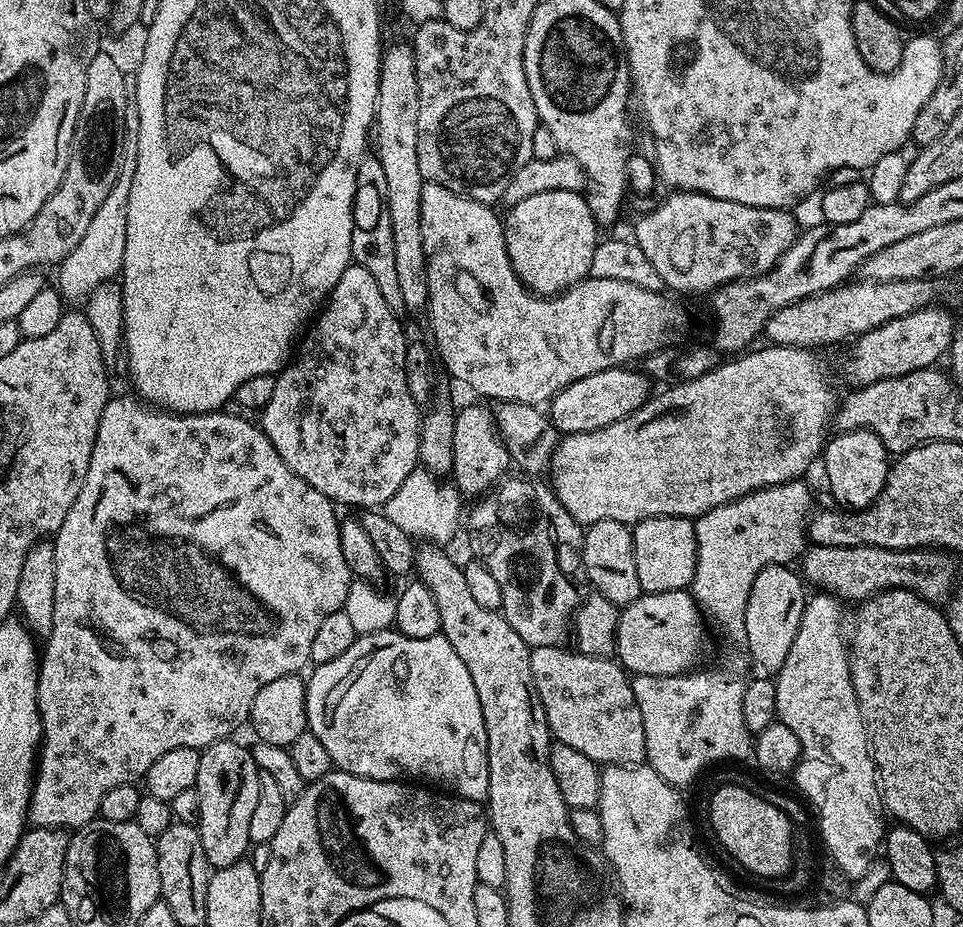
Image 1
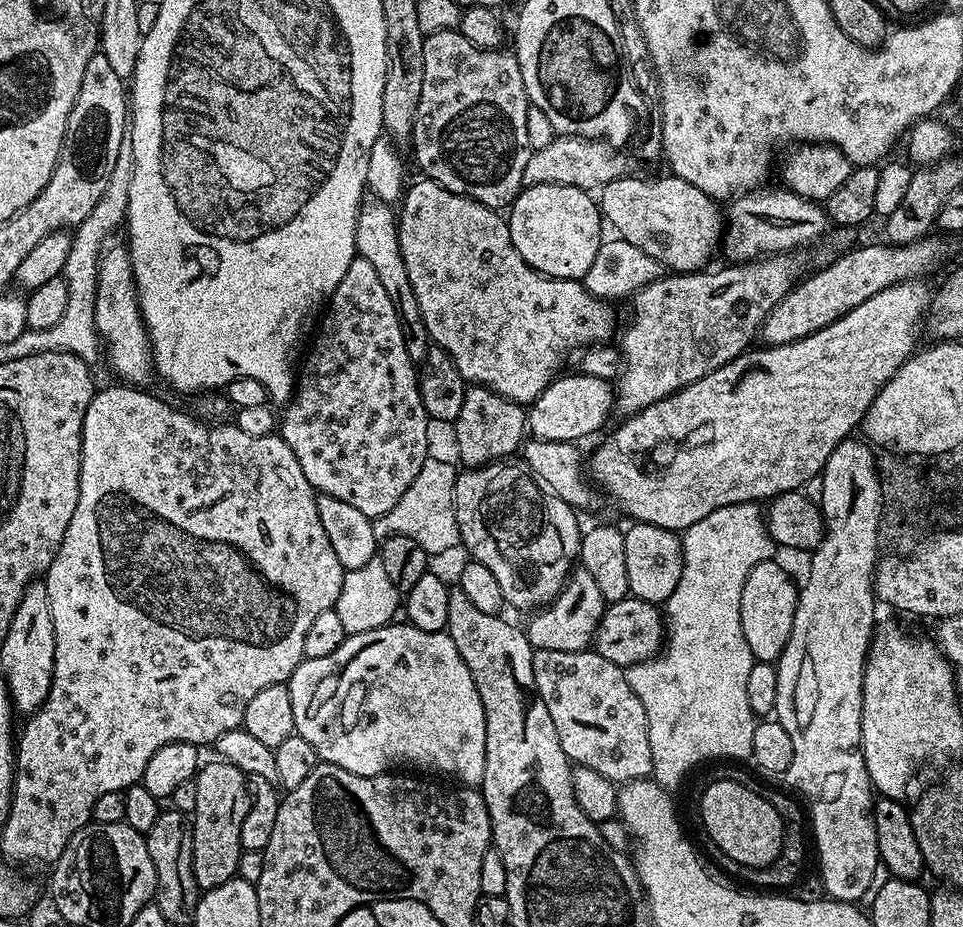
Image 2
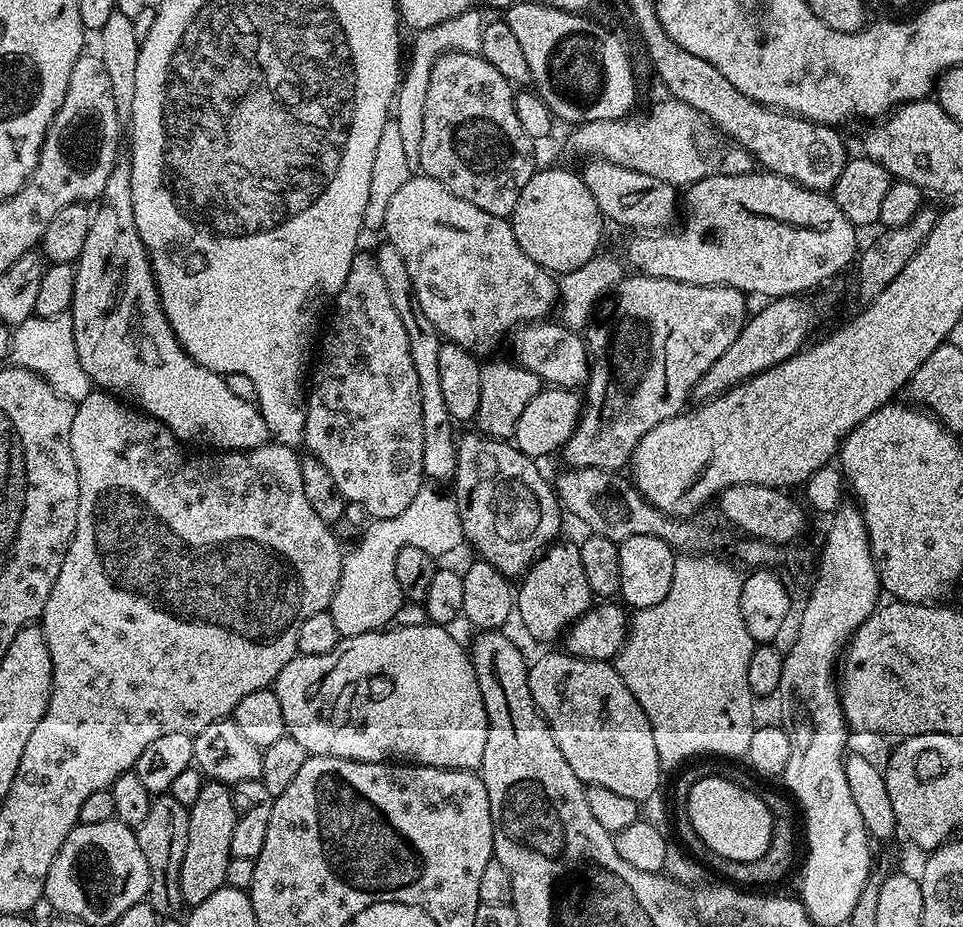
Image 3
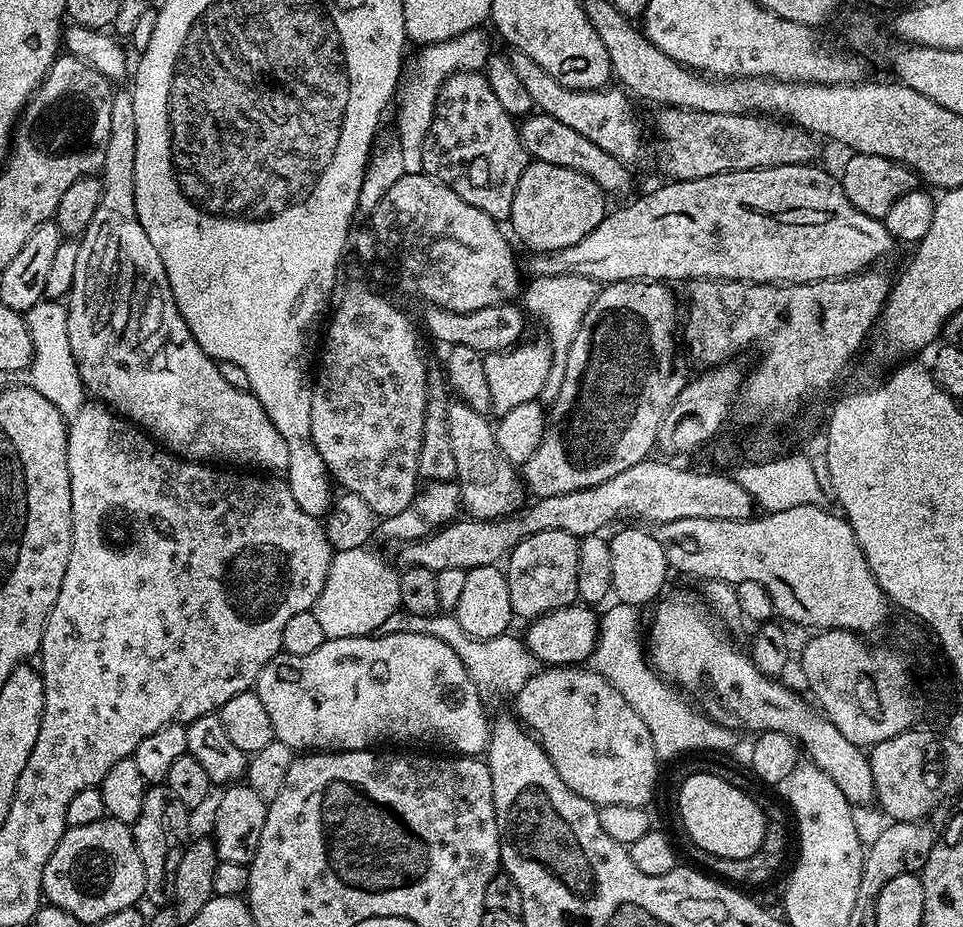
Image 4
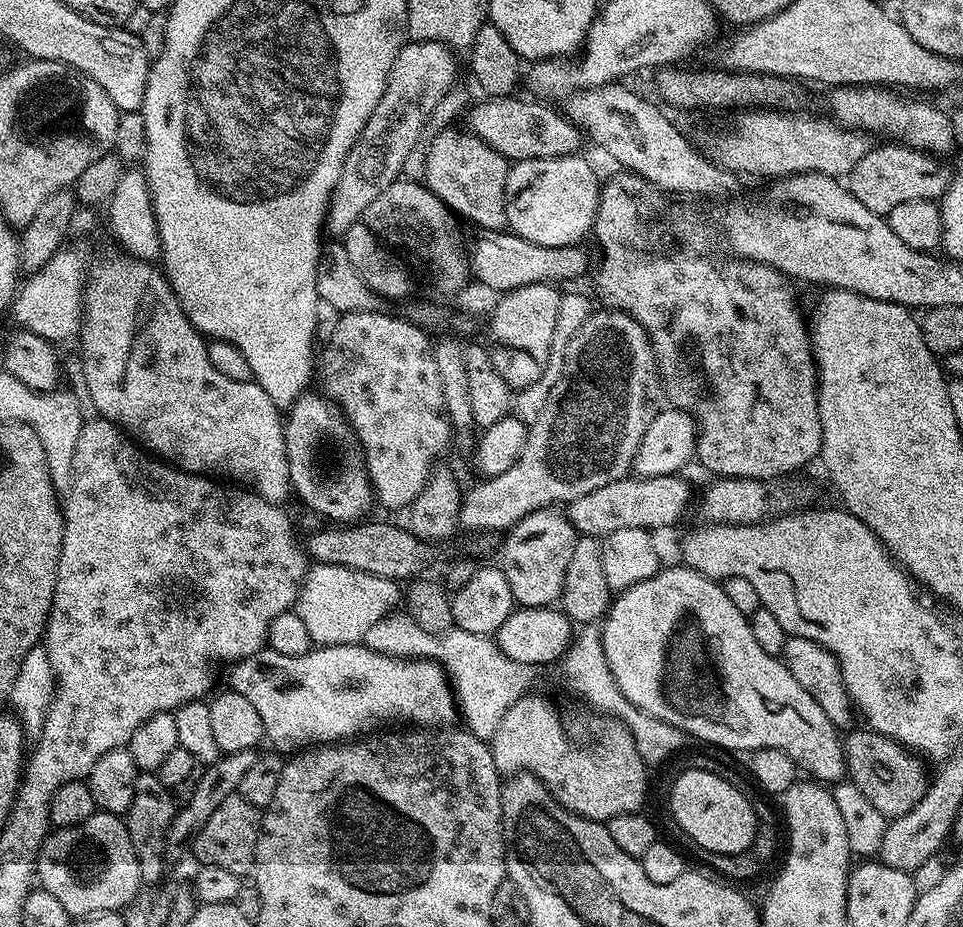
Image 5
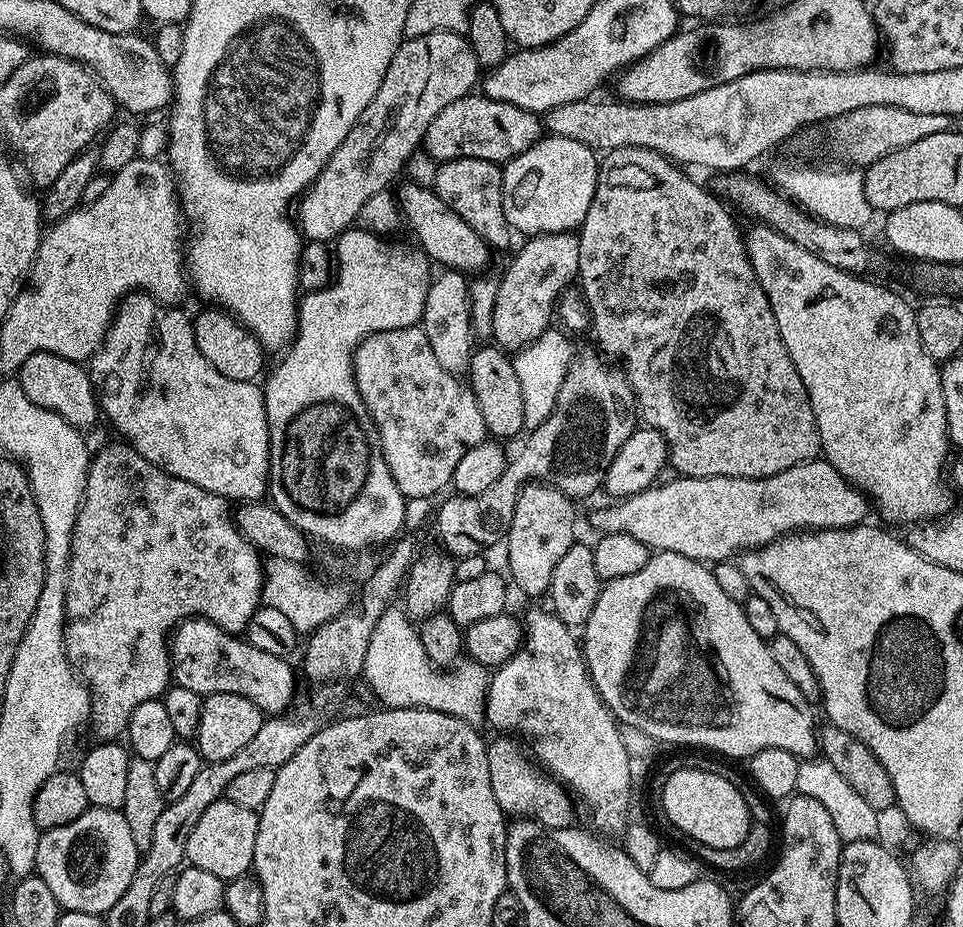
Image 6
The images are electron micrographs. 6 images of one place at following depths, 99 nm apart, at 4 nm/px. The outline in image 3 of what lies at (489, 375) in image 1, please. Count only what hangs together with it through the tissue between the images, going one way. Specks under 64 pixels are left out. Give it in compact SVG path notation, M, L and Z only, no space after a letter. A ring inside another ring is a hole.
M412 174L395 192L394 198L386 209L384 227L382 229L387 243L402 254L402 262L406 262L406 270L410 270L412 292L416 295L418 306L422 306L422 314L434 322L445 341L462 346L467 352L484 358L500 344L500 339L520 327L543 321L553 315L558 304L558 280L534 258L530 258L518 246L514 238L511 223L503 216L486 214L478 206L466 202L466 198L458 198L442 182L423 174Z

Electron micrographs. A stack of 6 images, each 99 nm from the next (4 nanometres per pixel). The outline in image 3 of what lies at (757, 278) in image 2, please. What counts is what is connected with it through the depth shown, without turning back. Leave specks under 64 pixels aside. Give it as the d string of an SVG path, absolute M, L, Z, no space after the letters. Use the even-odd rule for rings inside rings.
M630 274L621 280L600 301L586 329L586 339L590 353L590 371L587 385L582 392L580 420L576 423L574 434L570 434L570 438L564 443L562 449L565 465L568 468L623 469L623 464L625 467L631 461L632 451L636 449L638 442L642 442L642 438L646 434L650 434L650 430L654 430L654 426L658 426L658 422L666 422L666 418L674 418L685 411L687 404L684 403L687 402L688 396L690 400L696 383L702 378L702 374L706 374L706 370L710 370L710 366L714 366L714 362L718 362L718 358L722 358L722 354L726 354L726 350L733 344L734 338L738 338L738 334L742 334L746 319L744 300L746 300L745 293L740 292L737 288L728 288L725 284L691 284L690 282L678 282L676 279L664 279L643 274Z

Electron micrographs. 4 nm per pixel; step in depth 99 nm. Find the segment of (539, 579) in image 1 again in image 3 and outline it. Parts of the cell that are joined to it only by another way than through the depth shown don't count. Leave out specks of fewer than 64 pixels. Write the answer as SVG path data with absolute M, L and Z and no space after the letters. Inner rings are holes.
M471 430L459 437L456 446L456 479L454 499L462 522L464 539L476 547L475 555L490 562L504 576L523 577L537 556L561 535L560 516L562 509L555 487L540 473L533 457L522 454L515 443L508 440L493 440L479 431Z

